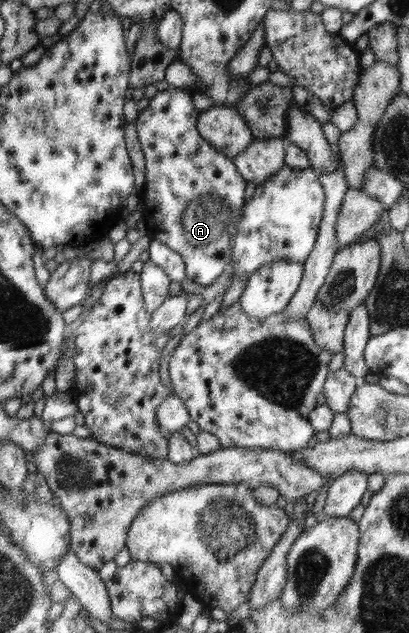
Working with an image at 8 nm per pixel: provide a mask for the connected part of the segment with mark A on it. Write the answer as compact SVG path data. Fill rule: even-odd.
M171 87L158 91L140 111L135 122L138 139L146 158L146 182L141 191L144 207L142 221L146 225L147 237L160 241L170 250L182 255L186 267L186 279L205 287L213 284L231 262L231 244L238 232L238 220L249 197L251 185L238 174L232 159L218 152L197 129L201 113L192 100L192 92Z

